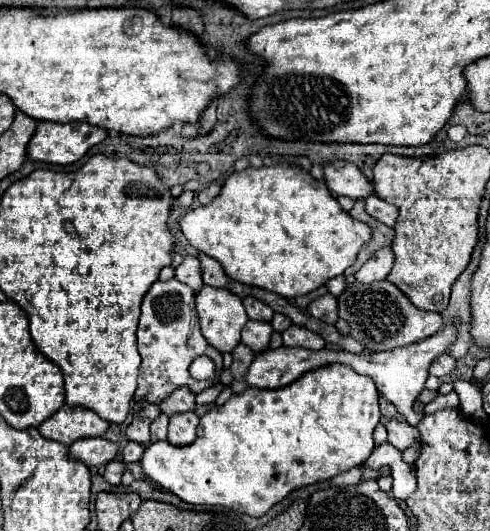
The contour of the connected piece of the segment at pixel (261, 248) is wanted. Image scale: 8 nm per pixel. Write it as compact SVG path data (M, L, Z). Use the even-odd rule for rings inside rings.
M286 164L234 172L226 178L220 196L216 196L208 206L198 206L184 214L180 228L198 252L220 262L226 276L240 284L276 292L284 298L308 294L342 274L372 236L366 224L356 222L340 208L324 182L314 180L308 172Z

